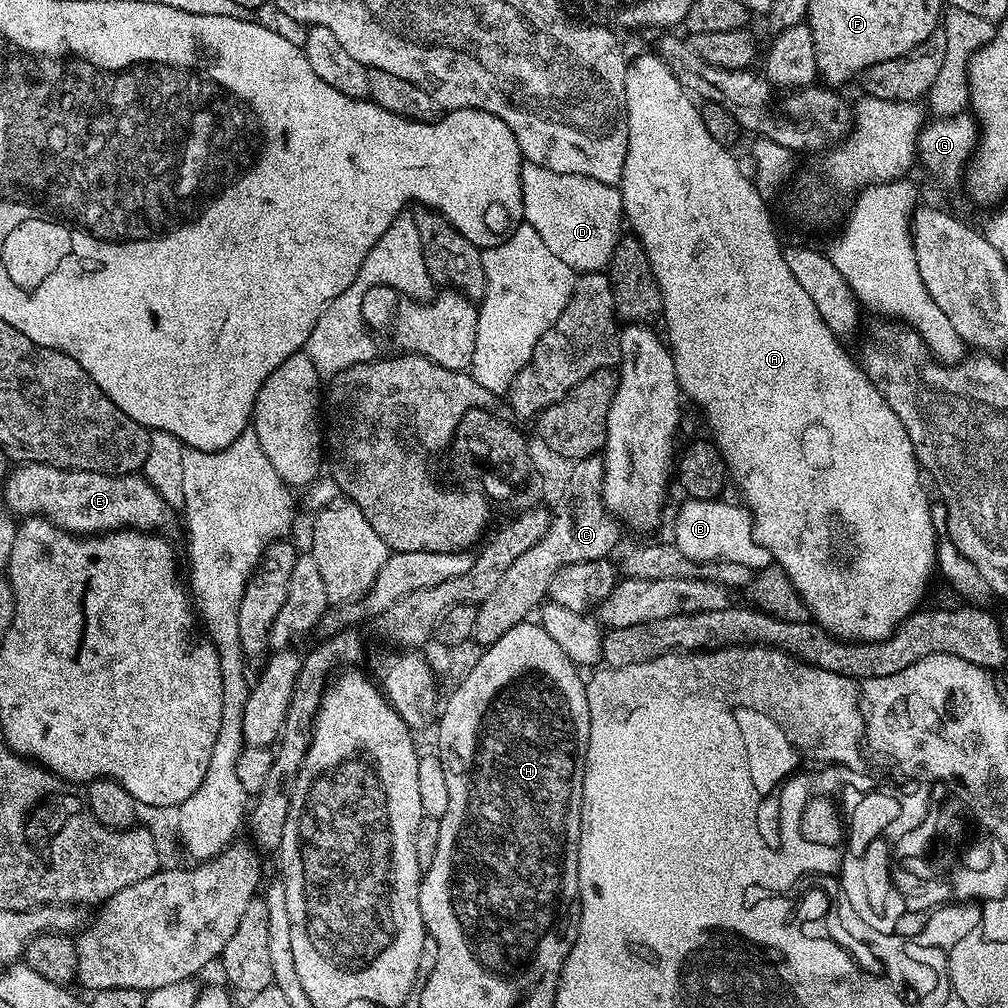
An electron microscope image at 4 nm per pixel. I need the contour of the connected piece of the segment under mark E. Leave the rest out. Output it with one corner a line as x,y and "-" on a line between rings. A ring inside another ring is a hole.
24,462
9,471
8,479
3,481
2,488
4,488
3,507
7,508
13,517
43,516
45,520
56,524
62,530
72,532
81,538
121,530
156,532
164,530
160,528
170,527
172,516
174,516
174,509
163,500
162,494
143,474
111,476
110,474
98,474
73,468
59,468
49,464

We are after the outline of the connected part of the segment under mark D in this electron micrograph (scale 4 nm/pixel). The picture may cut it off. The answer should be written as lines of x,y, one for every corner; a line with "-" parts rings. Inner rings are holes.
527,162
520,165
520,177
524,220
538,230
547,248
577,274
607,269
624,228
619,187
578,174
558,174
546,166

